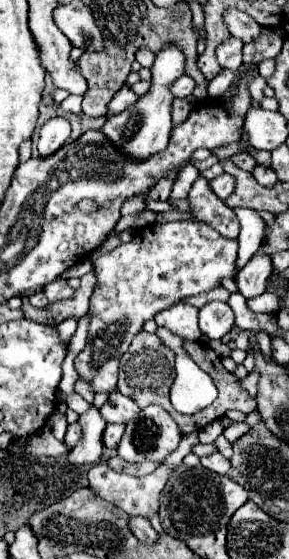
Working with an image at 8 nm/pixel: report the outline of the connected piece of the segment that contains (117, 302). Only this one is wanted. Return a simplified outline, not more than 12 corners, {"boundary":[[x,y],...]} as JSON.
{"boundary":[[155,223],[95,259],[93,393],[147,319],[235,277],[237,241]]}

